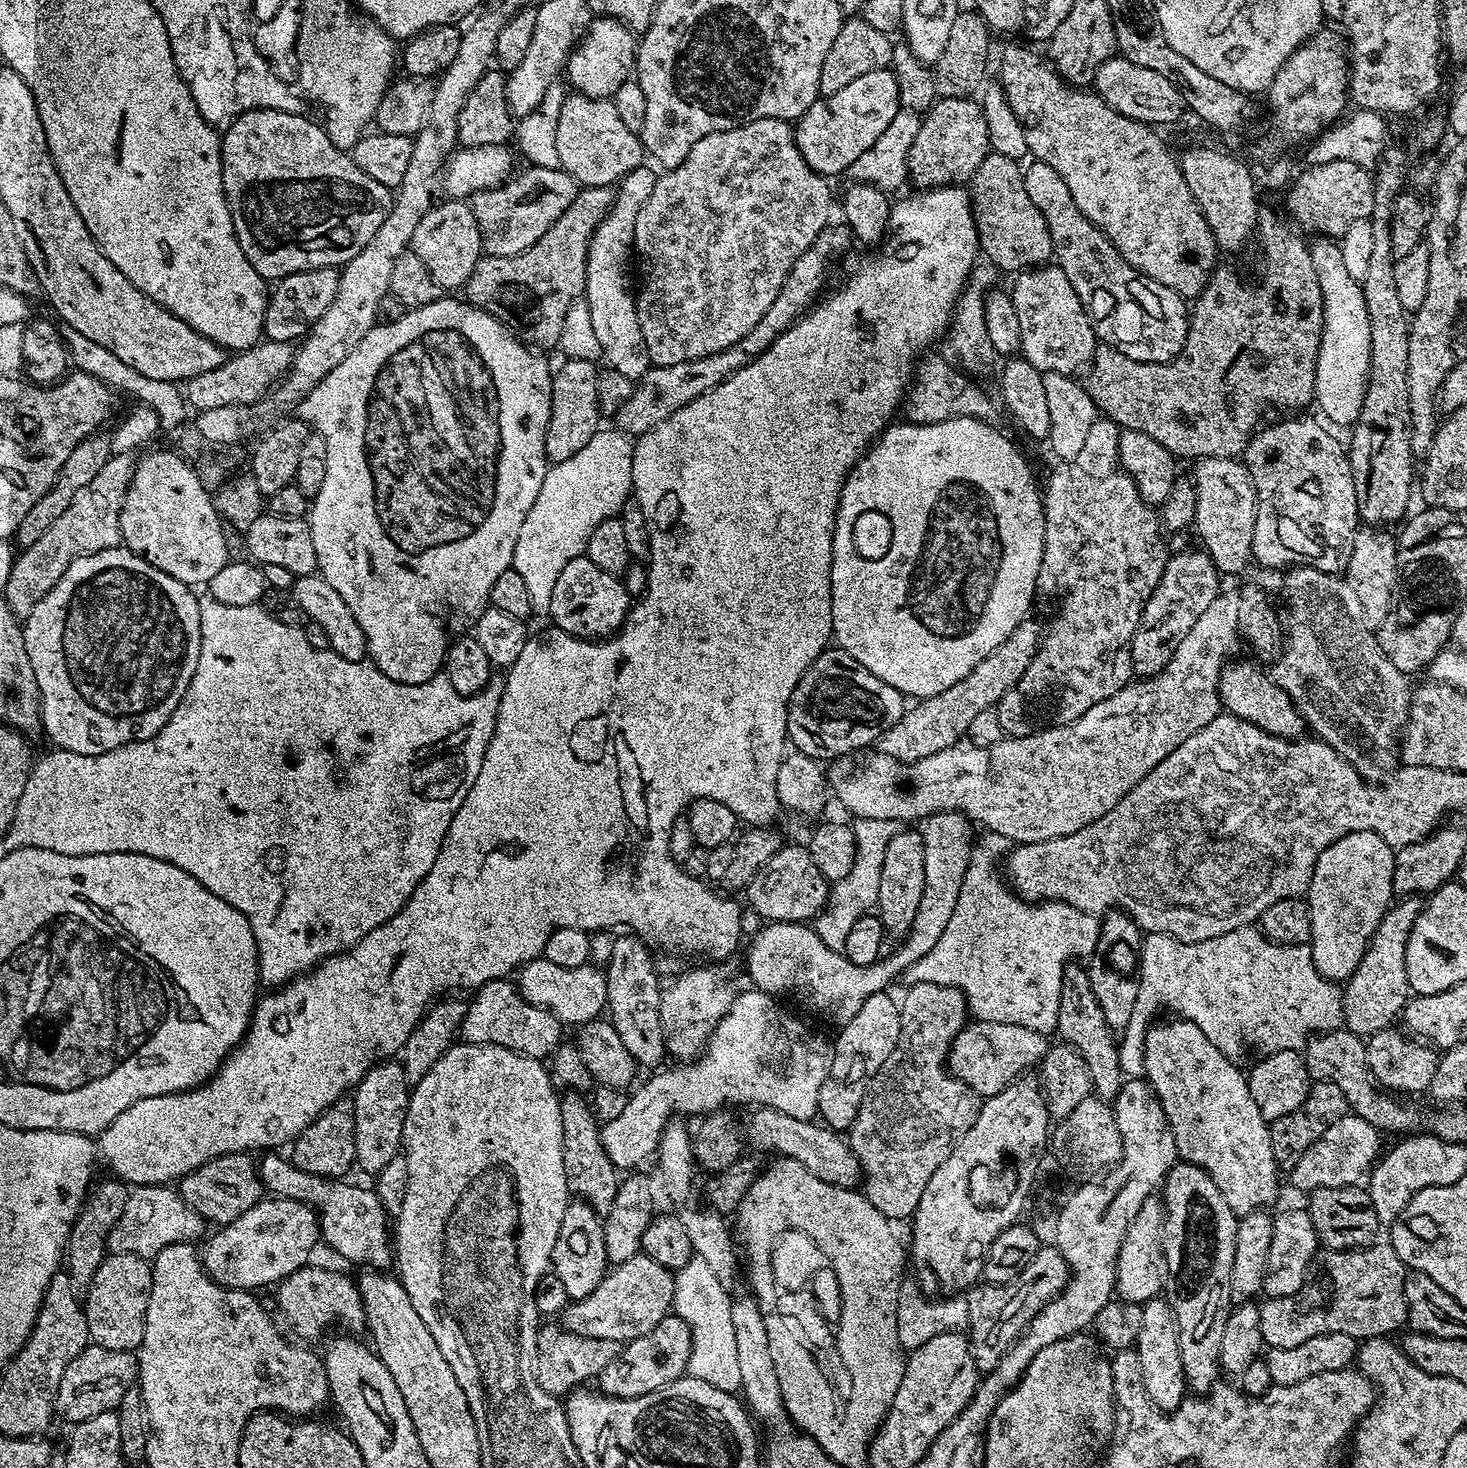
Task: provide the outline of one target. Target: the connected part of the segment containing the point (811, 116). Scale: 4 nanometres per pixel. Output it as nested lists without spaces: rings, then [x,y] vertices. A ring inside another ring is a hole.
[[[891,67],[870,70],[870,74],[854,78],[854,82],[838,90],[838,94],[820,96],[800,115],[794,124],[796,145],[814,172],[833,178],[839,172],[847,173],[848,167],[878,142],[882,130],[894,122],[901,110],[898,82]]]

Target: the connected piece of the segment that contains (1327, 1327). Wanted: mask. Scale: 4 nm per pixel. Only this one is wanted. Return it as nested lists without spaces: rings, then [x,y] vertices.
[[[1376,1242],[1371,1247],[1351,1248],[1348,1251],[1329,1251],[1328,1257],[1324,1260],[1324,1273],[1320,1277],[1313,1279],[1311,1282],[1302,1286],[1302,1290],[1298,1290],[1296,1294],[1289,1296],[1273,1296],[1266,1300],[1266,1304],[1262,1304],[1260,1309],[1260,1329],[1264,1338],[1265,1345],[1269,1349],[1273,1348],[1289,1348],[1290,1346],[1302,1346],[1302,1342],[1310,1342],[1310,1338],[1318,1338],[1322,1334],[1346,1334],[1352,1336],[1357,1342],[1363,1342],[1374,1336],[1391,1337],[1392,1332],[1396,1332],[1401,1327],[1405,1327],[1408,1319],[1408,1293],[1406,1285],[1408,1283],[1409,1273],[1406,1271],[1404,1259],[1400,1257],[1399,1251],[1395,1247],[1391,1248],[1388,1244]]]

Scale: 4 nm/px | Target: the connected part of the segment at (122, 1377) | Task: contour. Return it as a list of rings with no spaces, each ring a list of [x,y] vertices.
[[[89,1344],[62,1374],[56,1395],[56,1411],[73,1425],[97,1414],[115,1411],[127,1390],[135,1387],[138,1377],[139,1357],[133,1351],[107,1350]]]

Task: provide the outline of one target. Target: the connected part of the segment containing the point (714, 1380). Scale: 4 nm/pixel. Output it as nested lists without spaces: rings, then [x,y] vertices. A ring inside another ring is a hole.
[[[688,1280],[690,1288],[684,1292],[684,1298],[688,1298],[688,1304],[694,1302],[694,1306],[682,1306],[675,1308],[675,1315],[680,1316],[689,1326],[692,1335],[692,1349],[690,1350],[687,1375],[695,1379],[708,1382],[718,1390],[726,1390],[735,1393],[742,1382],[742,1370],[738,1366],[738,1341],[734,1338],[734,1328],[720,1328],[720,1314],[714,1312],[712,1302],[714,1296],[702,1296],[702,1282]],[[700,1286],[700,1288],[696,1288]],[[696,1298],[696,1300],[692,1300]]]

